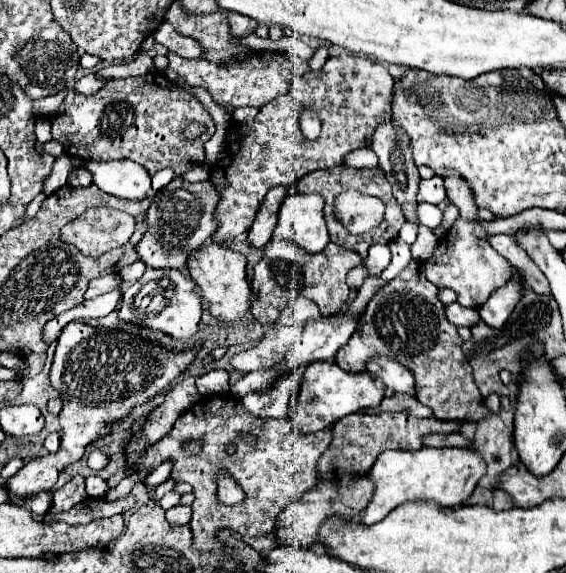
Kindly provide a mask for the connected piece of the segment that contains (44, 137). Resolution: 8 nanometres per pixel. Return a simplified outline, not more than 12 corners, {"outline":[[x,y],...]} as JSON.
{"outline":[[36,120],[36,138],[42,144],[52,140],[50,124]]}

